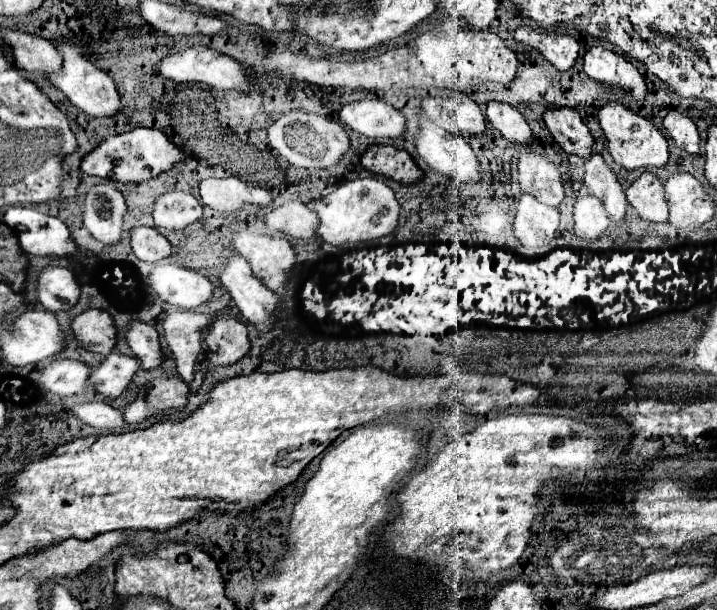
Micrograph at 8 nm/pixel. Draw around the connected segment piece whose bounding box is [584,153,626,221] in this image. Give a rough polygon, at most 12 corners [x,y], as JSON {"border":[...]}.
{"border":[[600,153],[586,161],[584,183],[622,221],[626,195]]}

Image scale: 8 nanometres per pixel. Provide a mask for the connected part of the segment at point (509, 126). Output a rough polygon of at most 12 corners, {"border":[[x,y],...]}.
{"border":[[488,101],[486,117],[512,143],[532,131],[512,105]]}

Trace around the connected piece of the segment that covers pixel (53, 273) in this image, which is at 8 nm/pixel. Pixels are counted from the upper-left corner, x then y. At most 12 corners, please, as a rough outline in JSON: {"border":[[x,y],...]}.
{"border":[[44,267],[36,299],[48,311],[76,305],[80,287],[64,267]]}

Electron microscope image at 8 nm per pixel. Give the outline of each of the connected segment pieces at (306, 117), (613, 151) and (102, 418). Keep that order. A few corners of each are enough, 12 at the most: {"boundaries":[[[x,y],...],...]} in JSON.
{"boundaries":[[[306,111],[268,123],[290,165],[322,169],[350,147],[340,123]],[[622,103],[598,121],[610,155],[628,171],[668,161],[666,137]],[[104,401],[78,403],[72,415],[112,431],[124,425],[122,413]]]}

